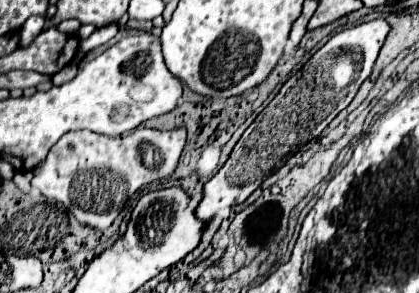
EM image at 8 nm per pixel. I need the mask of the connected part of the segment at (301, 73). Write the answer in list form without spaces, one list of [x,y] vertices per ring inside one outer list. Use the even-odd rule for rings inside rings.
[[[377,18],[377,20],[371,20],[371,22],[363,22],[359,26],[353,26],[353,28],[347,28],[343,32],[337,32],[325,46],[321,46],[279,90],[279,94],[267,104],[267,108],[253,120],[253,124],[243,132],[241,140],[237,142],[237,146],[233,148],[231,152],[231,158],[225,162],[225,166],[205,184],[205,194],[203,194],[203,200],[197,208],[197,218],[201,218],[203,222],[209,222],[219,210],[227,208],[227,206],[235,206],[235,204],[241,204],[245,202],[245,198],[251,196],[251,192],[255,188],[261,186],[261,182],[271,176],[277,168],[281,168],[303,144],[307,144],[311,138],[317,138],[325,128],[327,124],[343,110],[349,106],[349,102],[355,98],[359,86],[371,76],[371,70],[373,70],[373,64],[377,60],[377,54],[389,34],[389,24],[385,22],[385,18]],[[359,48],[363,52],[363,62],[343,62],[343,56],[345,52],[341,50],[355,50]]]

